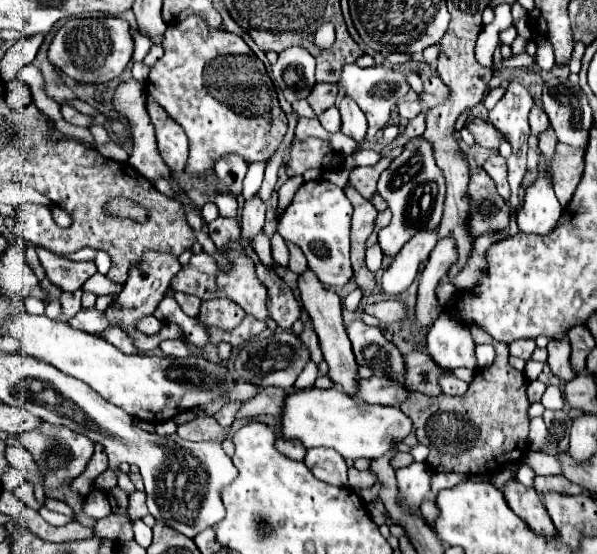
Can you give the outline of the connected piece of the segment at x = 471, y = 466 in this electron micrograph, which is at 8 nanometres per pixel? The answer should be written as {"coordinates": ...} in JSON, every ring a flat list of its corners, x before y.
{"coordinates":[[470,325,472,337,476,343,490,343,496,349,496,359,490,367,478,369,474,375,474,381,470,383,466,395,462,397,448,397,440,393,438,397,430,397,424,393,410,393,406,403,402,403,402,411,412,419,416,437,420,443,430,447,430,455,426,459,426,465,434,471,452,471,452,473,464,473,464,475,486,475,492,473,498,467,504,467,506,463,518,463,528,449,528,407,530,401,526,397,526,377,522,371,516,371,508,363,508,345,494,341,482,327]]}

